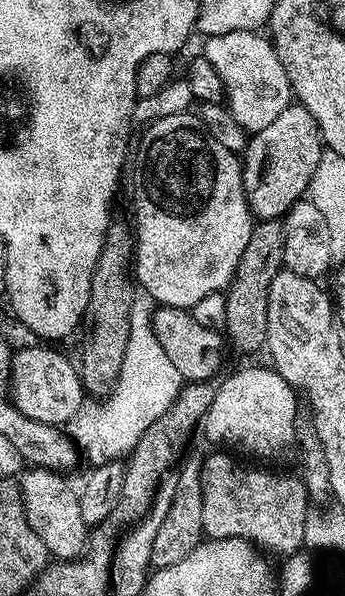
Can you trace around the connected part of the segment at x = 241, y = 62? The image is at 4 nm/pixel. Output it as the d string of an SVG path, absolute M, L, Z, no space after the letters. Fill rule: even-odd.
M254 30L210 36L204 41L203 48L207 62L215 66L225 87L224 103L247 134L263 130L263 126L271 126L271 122L275 122L275 118L279 118L294 99L287 70L283 70L283 62L279 62L272 39L265 37L264 40L261 35L260 31Z

